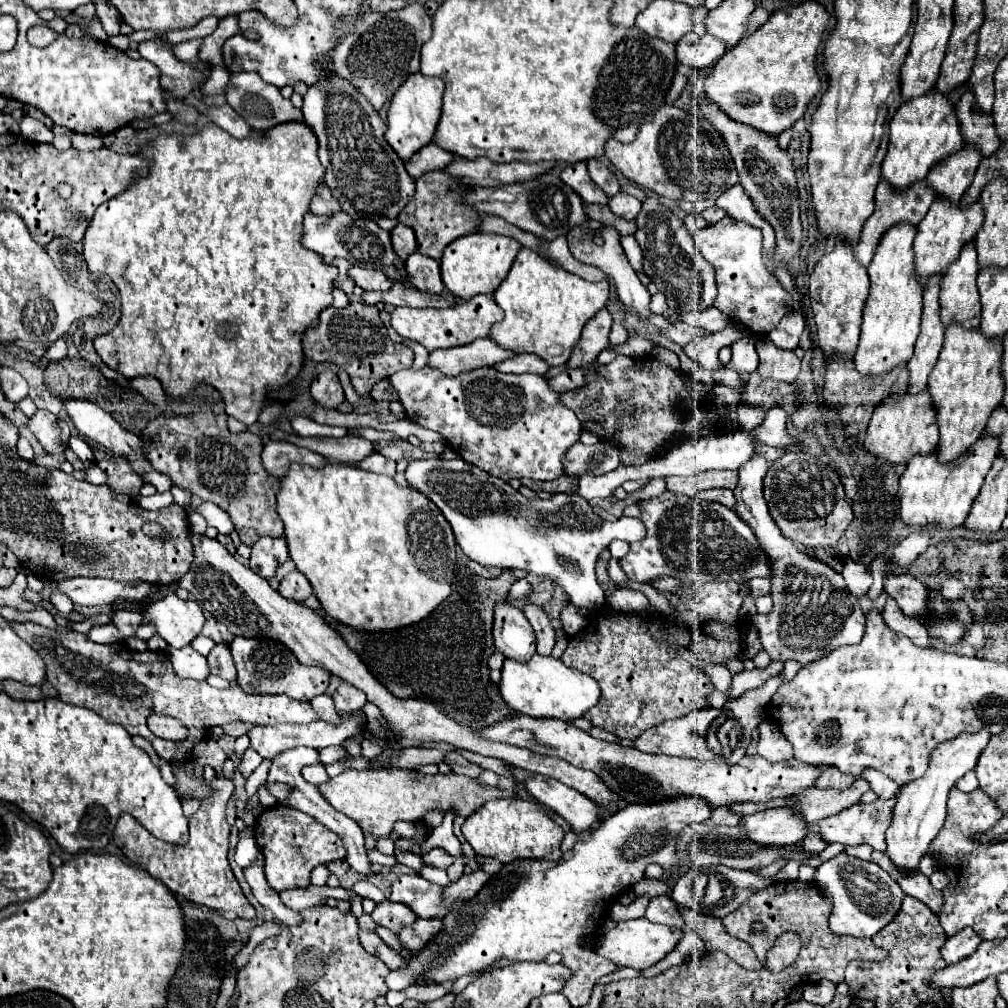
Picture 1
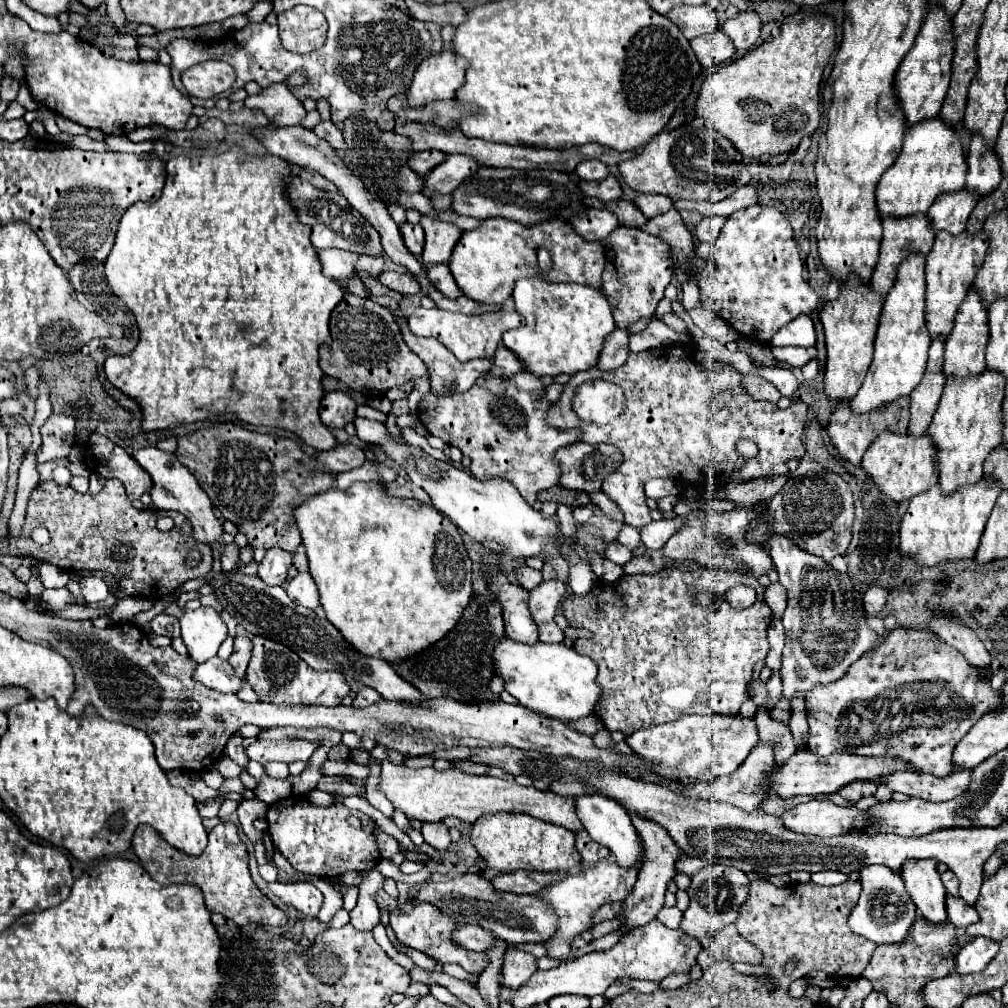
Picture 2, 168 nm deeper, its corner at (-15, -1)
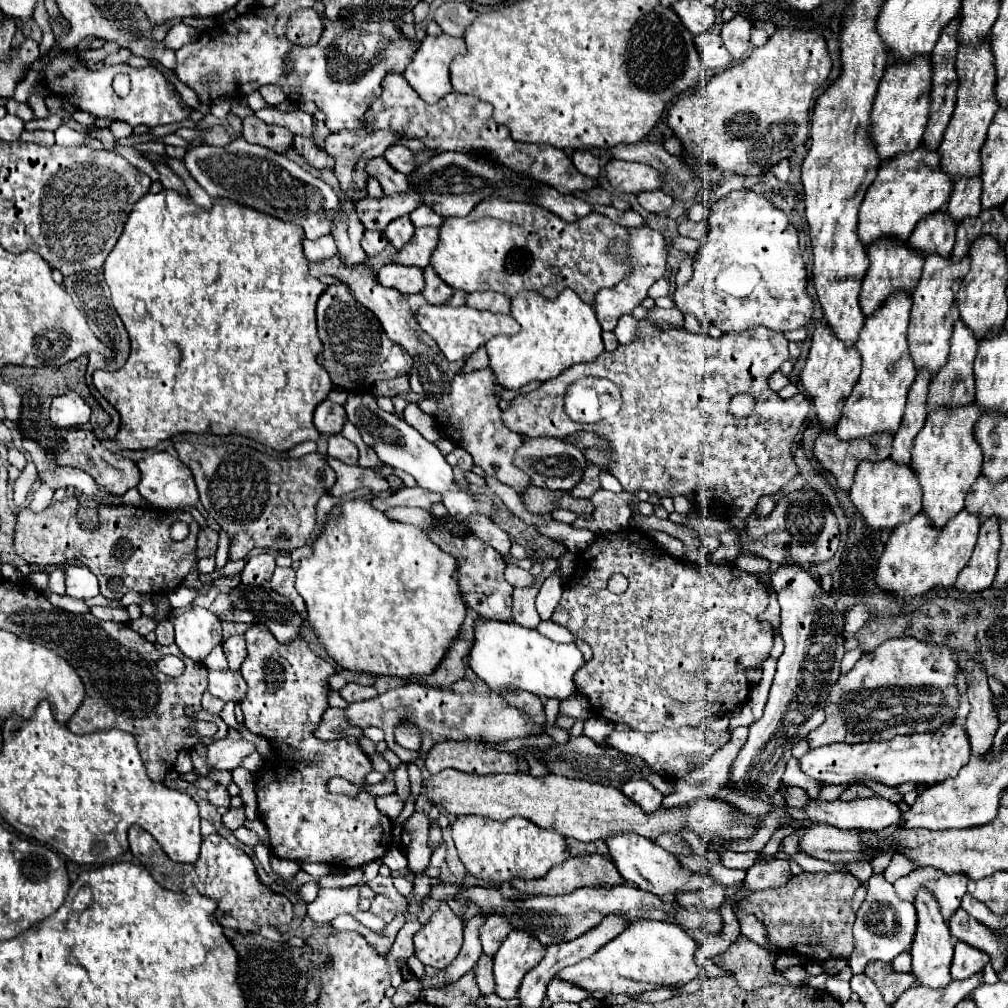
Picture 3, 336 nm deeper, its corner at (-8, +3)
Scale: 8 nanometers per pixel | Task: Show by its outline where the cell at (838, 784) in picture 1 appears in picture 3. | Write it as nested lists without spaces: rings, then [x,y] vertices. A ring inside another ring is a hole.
[[[851,785],[851,787],[847,787],[847,791],[839,797],[839,799],[843,799],[843,801],[853,801],[853,799],[861,799],[861,797],[873,797],[875,793],[873,793],[873,789],[869,789],[869,787],[865,787],[865,785]]]

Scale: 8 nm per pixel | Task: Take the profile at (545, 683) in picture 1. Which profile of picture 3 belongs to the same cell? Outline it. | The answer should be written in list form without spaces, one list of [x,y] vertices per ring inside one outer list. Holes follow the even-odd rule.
[[[479,617],[475,621],[475,643],[469,653],[469,667],[483,679],[491,691],[503,687],[523,689],[545,699],[567,699],[575,693],[573,675],[583,667],[583,655],[577,645],[555,643],[535,629],[525,629],[509,621],[489,621]]]

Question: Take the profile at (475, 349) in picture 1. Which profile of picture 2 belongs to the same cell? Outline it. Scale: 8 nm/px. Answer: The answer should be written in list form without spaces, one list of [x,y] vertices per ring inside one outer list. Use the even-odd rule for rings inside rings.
[[[394,311],[394,317],[402,329],[402,335],[404,335],[404,341],[408,343],[408,347],[428,365],[428,373],[430,373],[430,389],[432,391],[438,391],[438,393],[454,393],[454,391],[468,391],[474,381],[478,377],[482,377],[484,373],[488,373],[488,369],[492,367],[492,359],[474,359],[474,361],[468,361],[468,363],[460,363],[450,351],[444,349],[442,343],[438,343],[436,339],[422,339],[422,337],[416,337],[410,333],[410,329],[406,327],[406,319],[400,315],[400,311]]]

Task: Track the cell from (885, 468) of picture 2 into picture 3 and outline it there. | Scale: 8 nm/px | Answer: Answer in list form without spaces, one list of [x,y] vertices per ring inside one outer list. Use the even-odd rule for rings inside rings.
[[[891,459],[861,463],[855,473],[855,483],[849,491],[851,503],[861,513],[865,527],[871,531],[893,531],[897,525],[907,523],[921,511],[921,485],[909,465],[891,463]]]

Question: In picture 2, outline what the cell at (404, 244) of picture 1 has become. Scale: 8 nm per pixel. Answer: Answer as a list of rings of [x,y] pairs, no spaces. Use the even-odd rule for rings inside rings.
[[[404,223],[404,225],[400,225],[400,233],[404,237],[406,247],[412,251],[412,255],[420,257],[422,249],[424,249],[424,229],[420,225]]]

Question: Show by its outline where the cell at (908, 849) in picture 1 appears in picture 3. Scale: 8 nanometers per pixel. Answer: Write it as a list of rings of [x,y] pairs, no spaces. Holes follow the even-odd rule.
[[[917,891],[917,899],[915,899],[915,909],[917,909],[917,935],[911,947],[911,973],[915,975],[917,985],[921,987],[929,987],[929,989],[943,989],[951,983],[951,959],[953,959],[953,943],[951,943],[951,933],[949,927],[945,923],[945,919],[941,917],[937,903],[933,901],[933,895],[929,891]]]

